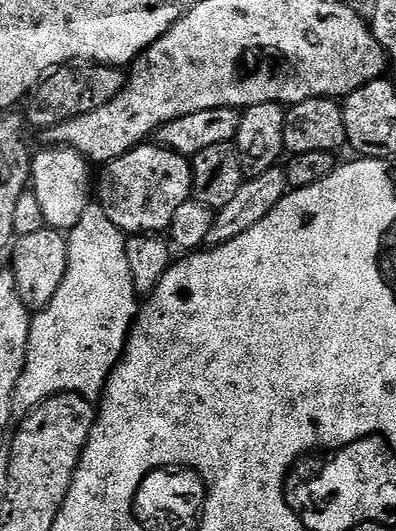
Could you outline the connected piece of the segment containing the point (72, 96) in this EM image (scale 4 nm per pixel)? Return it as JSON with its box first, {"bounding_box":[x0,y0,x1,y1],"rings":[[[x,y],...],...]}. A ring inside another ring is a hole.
{"bounding_box":[25,63,125,129],"rings":[[[101,63],[86,65],[64,65],[54,68],[46,77],[39,80],[30,96],[31,104],[25,110],[28,124],[36,123],[40,129],[56,127],[59,123],[69,121],[73,117],[81,117],[85,113],[93,113],[93,109],[101,109],[117,93],[121,93],[125,75],[118,67],[109,67]]]}

